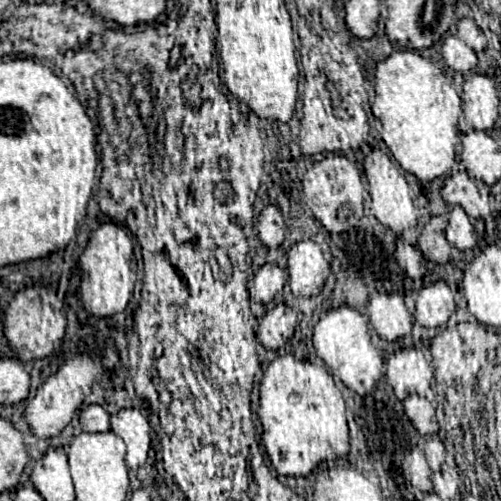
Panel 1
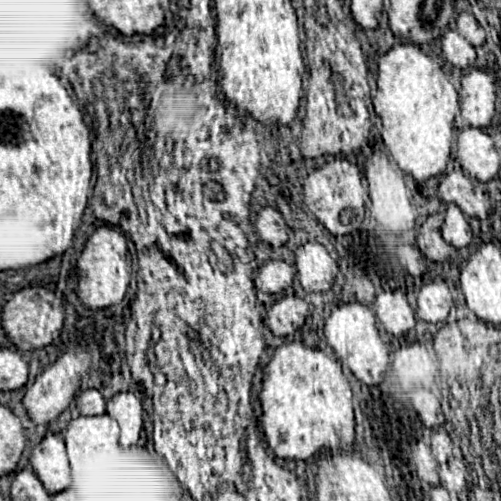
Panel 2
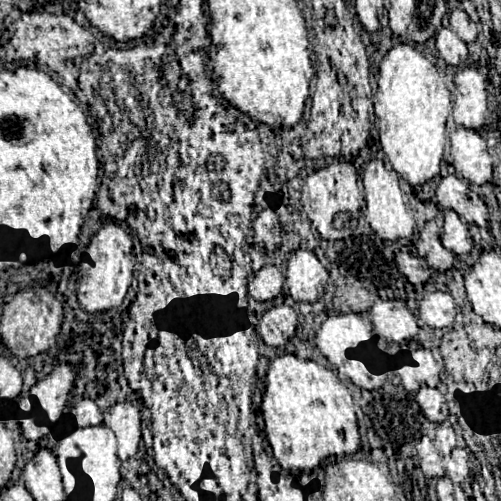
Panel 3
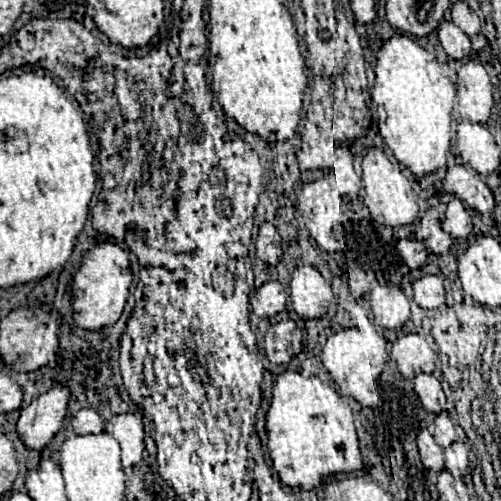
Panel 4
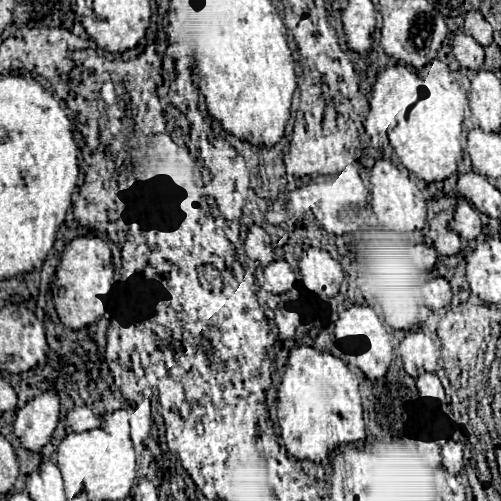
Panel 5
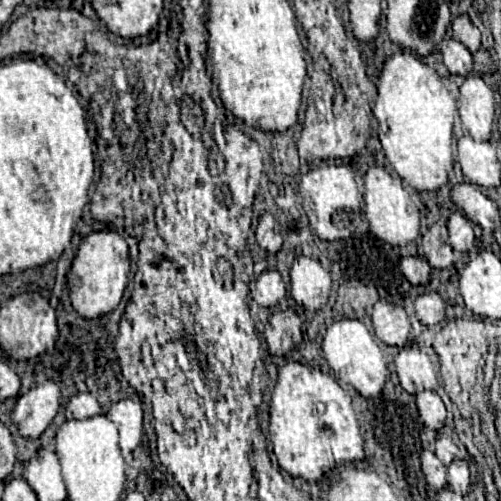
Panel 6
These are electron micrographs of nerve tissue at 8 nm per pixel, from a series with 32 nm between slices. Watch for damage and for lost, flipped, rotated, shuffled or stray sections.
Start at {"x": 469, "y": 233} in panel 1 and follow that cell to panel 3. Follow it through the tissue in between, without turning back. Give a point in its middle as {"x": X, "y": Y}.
{"x": 456, "y": 237}

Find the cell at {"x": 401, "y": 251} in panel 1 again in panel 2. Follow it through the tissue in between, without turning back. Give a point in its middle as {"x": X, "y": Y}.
{"x": 412, "y": 260}

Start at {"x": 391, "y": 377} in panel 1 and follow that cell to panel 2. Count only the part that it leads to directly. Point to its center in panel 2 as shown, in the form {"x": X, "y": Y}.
{"x": 414, "y": 366}

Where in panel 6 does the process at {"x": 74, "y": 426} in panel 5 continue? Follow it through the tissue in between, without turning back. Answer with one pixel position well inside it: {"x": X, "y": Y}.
{"x": 82, "y": 406}

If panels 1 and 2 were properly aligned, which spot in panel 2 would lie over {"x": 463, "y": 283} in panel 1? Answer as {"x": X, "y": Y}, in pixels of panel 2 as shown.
{"x": 460, "y": 280}

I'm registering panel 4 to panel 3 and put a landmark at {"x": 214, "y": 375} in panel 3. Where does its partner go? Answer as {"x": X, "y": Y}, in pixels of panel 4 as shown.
{"x": 215, "y": 388}

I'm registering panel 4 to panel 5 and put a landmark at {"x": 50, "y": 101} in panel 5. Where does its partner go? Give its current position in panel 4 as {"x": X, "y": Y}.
{"x": 63, "y": 101}

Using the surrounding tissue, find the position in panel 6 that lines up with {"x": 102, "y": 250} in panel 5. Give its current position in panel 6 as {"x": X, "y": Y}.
{"x": 119, "y": 244}

